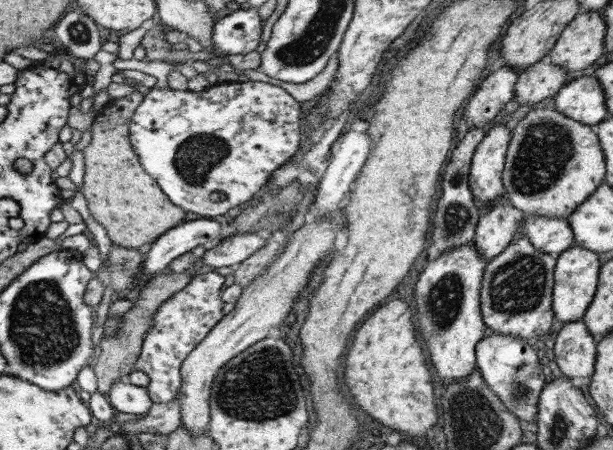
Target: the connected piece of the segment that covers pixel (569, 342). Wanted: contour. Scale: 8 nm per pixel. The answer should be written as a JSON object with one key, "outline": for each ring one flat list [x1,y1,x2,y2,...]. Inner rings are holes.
{"outline":[[580,319,563,324,553,345,556,374,568,379,590,377,596,357,596,341]]}

